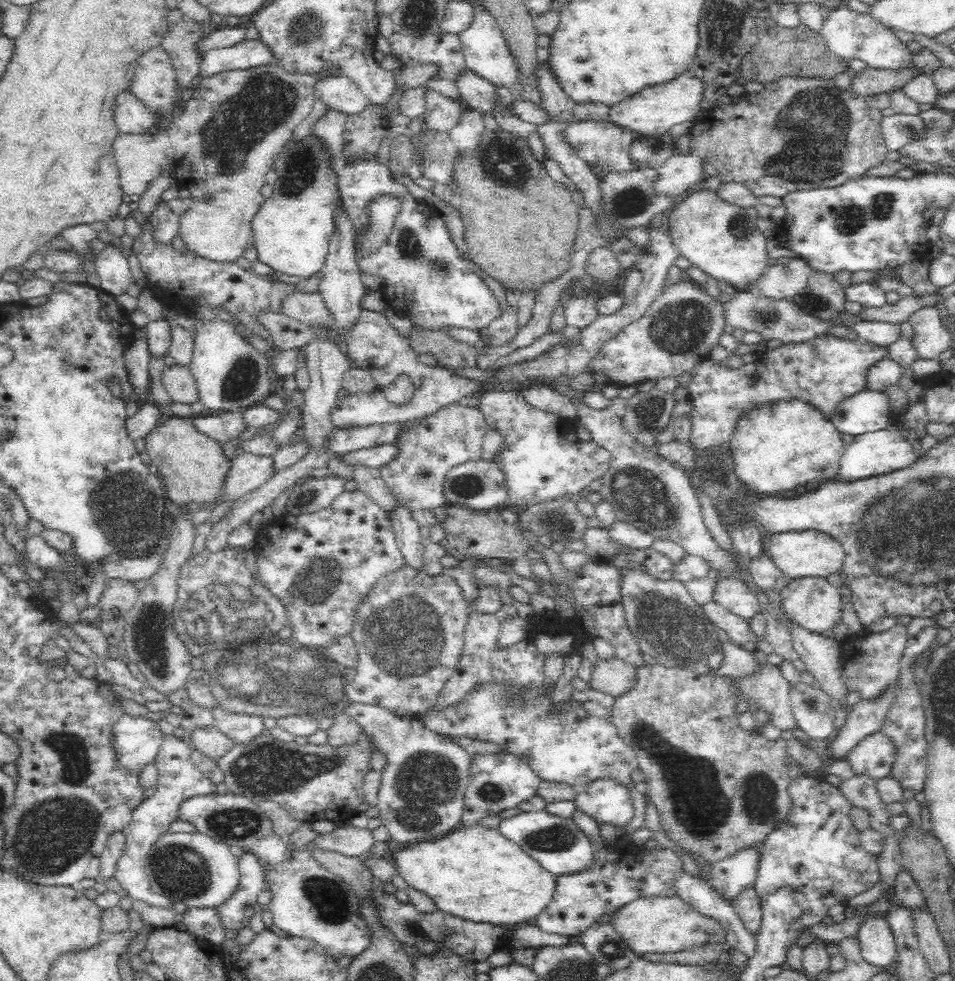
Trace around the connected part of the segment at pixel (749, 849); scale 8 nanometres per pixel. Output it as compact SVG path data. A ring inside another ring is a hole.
M746 845L715 862L710 885L732 901L743 888L755 884L760 864L760 846Z

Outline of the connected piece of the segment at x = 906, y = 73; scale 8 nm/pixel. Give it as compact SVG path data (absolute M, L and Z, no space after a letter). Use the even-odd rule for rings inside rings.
M915 66L892 69L874 69L854 76L850 89L864 98L876 94L892 93L902 89L917 75L922 75L924 70Z

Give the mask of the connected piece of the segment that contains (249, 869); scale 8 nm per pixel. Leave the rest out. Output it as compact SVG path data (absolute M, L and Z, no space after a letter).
M246 851L238 857L240 886L234 896L218 906L226 928L240 930L248 928L249 920L255 913L253 904L266 884L266 872L258 855Z

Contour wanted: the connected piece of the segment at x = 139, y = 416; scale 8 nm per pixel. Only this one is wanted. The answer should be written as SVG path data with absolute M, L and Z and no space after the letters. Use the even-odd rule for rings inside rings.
M152 401L140 406L134 416L128 418L126 426L128 436L137 443L148 436L154 428L169 415L168 411Z

